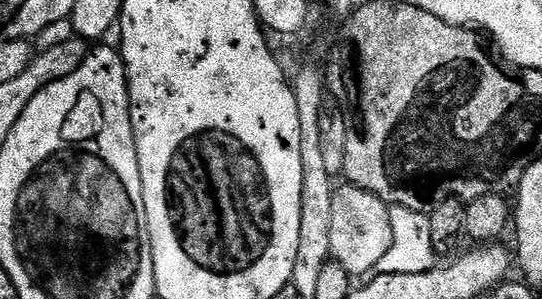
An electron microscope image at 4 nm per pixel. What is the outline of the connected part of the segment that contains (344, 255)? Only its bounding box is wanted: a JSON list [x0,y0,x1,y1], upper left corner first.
[329,184,393,276]

